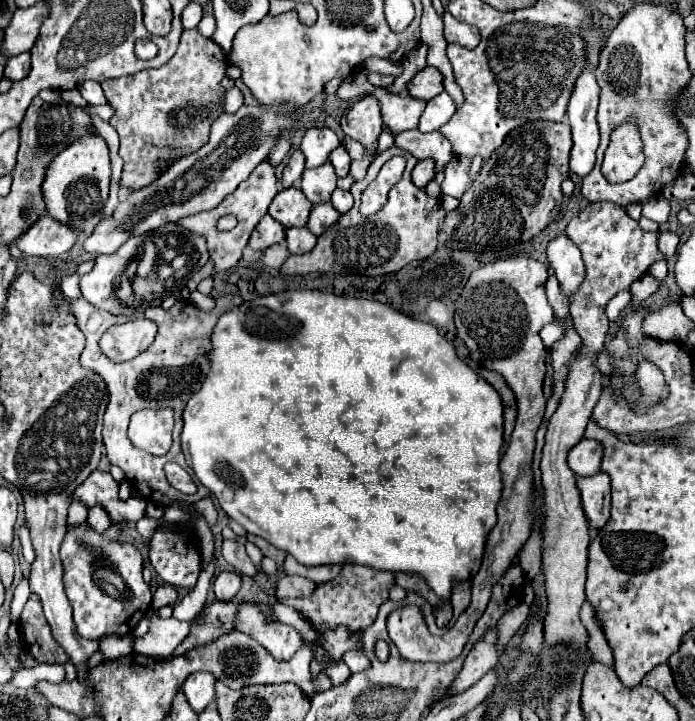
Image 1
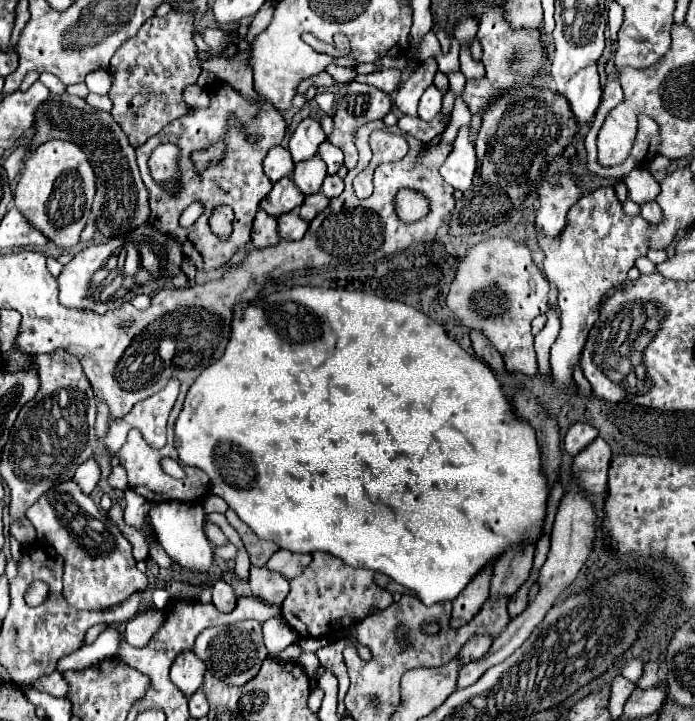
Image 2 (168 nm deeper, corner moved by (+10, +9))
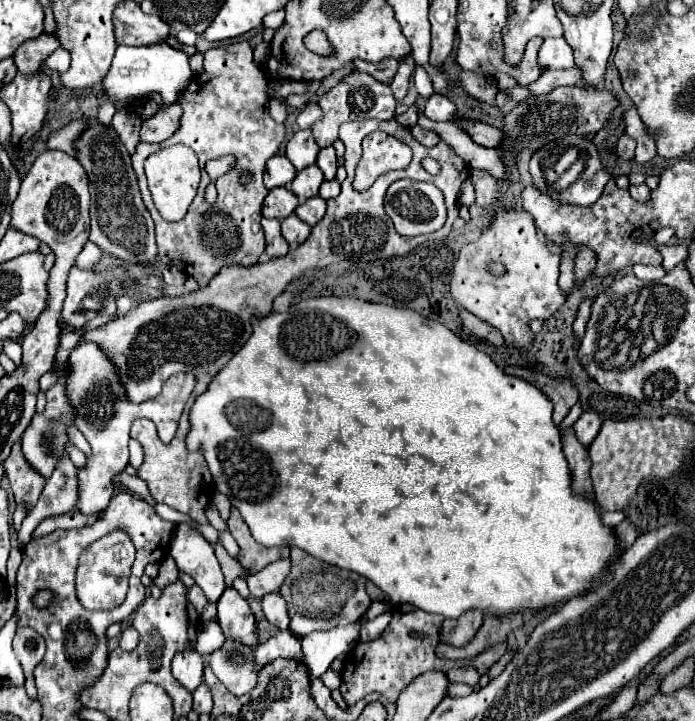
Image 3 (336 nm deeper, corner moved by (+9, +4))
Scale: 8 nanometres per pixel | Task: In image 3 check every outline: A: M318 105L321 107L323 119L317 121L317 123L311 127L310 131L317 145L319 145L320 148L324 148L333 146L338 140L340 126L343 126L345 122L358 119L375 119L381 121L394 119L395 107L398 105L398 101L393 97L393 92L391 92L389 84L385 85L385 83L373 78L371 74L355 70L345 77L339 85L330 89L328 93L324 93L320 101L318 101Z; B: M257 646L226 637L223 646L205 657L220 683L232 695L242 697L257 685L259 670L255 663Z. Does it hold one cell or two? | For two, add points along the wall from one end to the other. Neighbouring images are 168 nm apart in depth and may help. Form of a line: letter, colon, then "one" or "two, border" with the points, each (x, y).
A: one
B: one

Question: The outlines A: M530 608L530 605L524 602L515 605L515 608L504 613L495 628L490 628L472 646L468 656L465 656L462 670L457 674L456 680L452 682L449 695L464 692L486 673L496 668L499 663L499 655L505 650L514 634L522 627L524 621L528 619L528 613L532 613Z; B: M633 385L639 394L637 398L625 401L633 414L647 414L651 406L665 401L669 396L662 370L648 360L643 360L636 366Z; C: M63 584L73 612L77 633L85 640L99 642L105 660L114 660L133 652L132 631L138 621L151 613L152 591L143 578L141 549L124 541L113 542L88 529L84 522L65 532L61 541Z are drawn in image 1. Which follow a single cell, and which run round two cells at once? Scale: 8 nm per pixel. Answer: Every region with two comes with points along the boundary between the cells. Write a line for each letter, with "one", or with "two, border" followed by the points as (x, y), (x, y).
A: two, border (495, 627), (496, 648), (499, 654)
B: one
C: two, border (131, 635), (128, 634), (123, 638), (117, 635), (109, 635), (99, 642)

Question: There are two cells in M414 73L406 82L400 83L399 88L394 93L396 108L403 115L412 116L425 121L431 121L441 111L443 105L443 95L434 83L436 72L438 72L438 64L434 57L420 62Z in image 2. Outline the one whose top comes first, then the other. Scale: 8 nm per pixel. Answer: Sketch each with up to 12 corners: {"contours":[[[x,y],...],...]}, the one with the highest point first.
{"contours":[[[434,57],[420,62],[394,93],[396,108],[417,118],[422,94],[435,81]],[[435,83],[422,94],[417,118],[431,121],[441,111],[443,95]]]}

